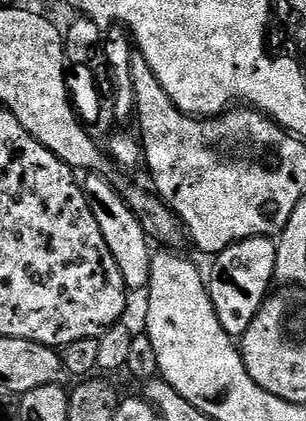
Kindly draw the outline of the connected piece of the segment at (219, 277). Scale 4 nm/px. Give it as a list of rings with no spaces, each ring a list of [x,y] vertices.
[[[254,236],[248,240],[236,240],[214,257],[211,276],[206,277],[207,292],[211,295],[213,310],[221,326],[233,338],[241,338],[261,310],[275,280],[276,241],[270,236]]]

